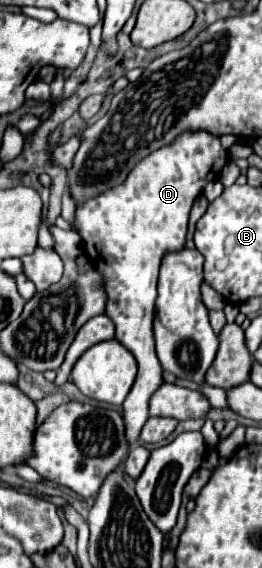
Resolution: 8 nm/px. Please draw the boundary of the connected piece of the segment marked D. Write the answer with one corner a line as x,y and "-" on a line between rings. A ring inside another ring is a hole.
205,131
181,133
171,145
147,155
129,173
123,185
77,207
75,229
85,241
89,261
105,277
105,291
109,297
105,313
117,327
115,339
123,343
139,363
137,379
123,403
129,443
135,443
139,437
141,427
149,419
149,399
163,383
163,369
155,355
153,339
157,277
163,255
183,249
191,205
209,181
219,179
227,159
227,151
213,135

